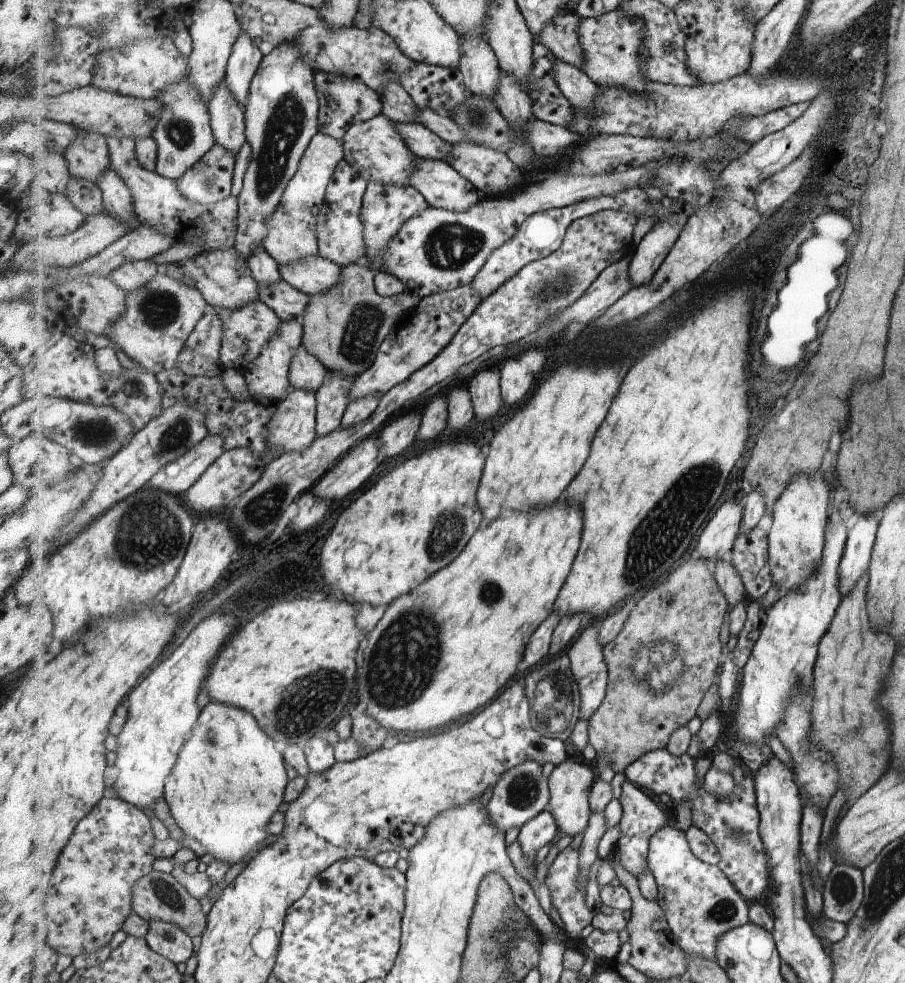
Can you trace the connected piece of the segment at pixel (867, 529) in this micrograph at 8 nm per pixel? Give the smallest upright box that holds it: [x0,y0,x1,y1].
[840,514,879,595]

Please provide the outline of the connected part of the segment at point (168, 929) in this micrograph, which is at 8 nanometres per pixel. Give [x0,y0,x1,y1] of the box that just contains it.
[146,919,193,965]

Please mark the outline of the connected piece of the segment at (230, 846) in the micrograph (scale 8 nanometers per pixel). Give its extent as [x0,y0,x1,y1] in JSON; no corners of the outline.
[165,704,289,862]

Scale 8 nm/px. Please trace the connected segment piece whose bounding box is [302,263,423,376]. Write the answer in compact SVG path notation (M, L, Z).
M349 263L342 268L339 282L334 287L324 293L309 295L310 306L306 308L306 315L302 322L304 325L303 345L311 354L322 360L329 372L353 376L363 374L378 358L386 336L406 316L407 311L413 311L423 300L419 295L409 292L392 297L381 296L376 289L375 277L375 270L357 263Z

